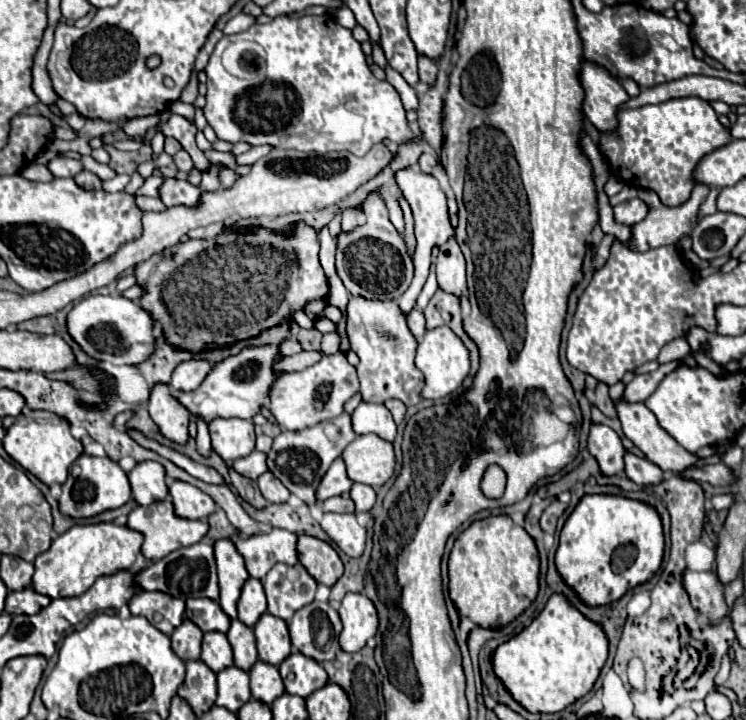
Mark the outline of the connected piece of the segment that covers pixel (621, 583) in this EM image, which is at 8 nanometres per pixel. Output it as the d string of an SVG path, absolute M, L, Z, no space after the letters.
M584 495L562 527L560 545L556 551L556 569L564 583L576 591L584 605L602 607L612 601L618 601L628 589L648 583L660 569L662 555L664 555L662 521L650 505L616 495Z

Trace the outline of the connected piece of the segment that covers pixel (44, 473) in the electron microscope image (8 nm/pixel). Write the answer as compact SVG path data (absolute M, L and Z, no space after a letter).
M36 411L30 421L22 423L24 415L18 417L6 417L4 423L4 449L6 453L22 465L26 471L30 471L34 477L38 477L42 483L64 483L68 477L68 467L82 455L82 443L72 437L70 423L66 419L48 413L48 411Z

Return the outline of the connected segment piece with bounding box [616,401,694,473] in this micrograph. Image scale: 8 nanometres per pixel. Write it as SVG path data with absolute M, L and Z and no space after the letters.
M616 401L616 411L618 411L620 423L622 423L624 435L646 455L646 459L656 463L664 473L678 473L694 463L694 455L690 455L682 445L674 443L674 439L670 439L670 435L662 427L658 427L654 413L644 403Z

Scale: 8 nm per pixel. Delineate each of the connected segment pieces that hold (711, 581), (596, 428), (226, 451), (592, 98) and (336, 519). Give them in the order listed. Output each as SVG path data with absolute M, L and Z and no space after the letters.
M686 569L684 573L684 587L690 595L692 607L702 613L710 625L720 625L722 619L730 613L730 607L724 599L724 593L718 583L718 575L714 571L696 573Z
M592 425L588 435L588 451L598 459L606 477L624 475L624 447L620 437L606 425Z
M212 419L212 449L226 461L246 457L254 451L254 423L246 419Z
M582 61L580 83L586 91L584 97L584 113L586 119L600 131L600 133L614 133L618 129L618 111L620 105L630 99L622 83L608 75L608 71Z
M324 513L320 525L346 555L350 557L362 555L366 547L366 529L356 521L356 515Z

